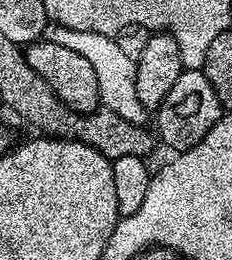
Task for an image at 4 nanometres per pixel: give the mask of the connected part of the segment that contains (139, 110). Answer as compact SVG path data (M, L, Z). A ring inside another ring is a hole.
M51 22L46 28L44 39L47 43L64 45L67 49L82 54L92 65L92 69L96 69L105 110L124 117L124 121L140 124L147 122L148 109L140 105L140 96L136 94L136 61L122 52L115 36L84 33L80 29L68 29L60 26L59 23Z

